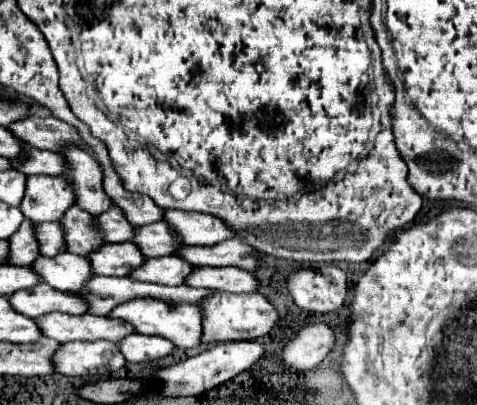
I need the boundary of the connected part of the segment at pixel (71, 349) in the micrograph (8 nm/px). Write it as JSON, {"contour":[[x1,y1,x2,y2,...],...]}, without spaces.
{"contour":[[70,341,54,355,56,373,74,377,104,375,122,369,124,363,124,355,112,341]]}

